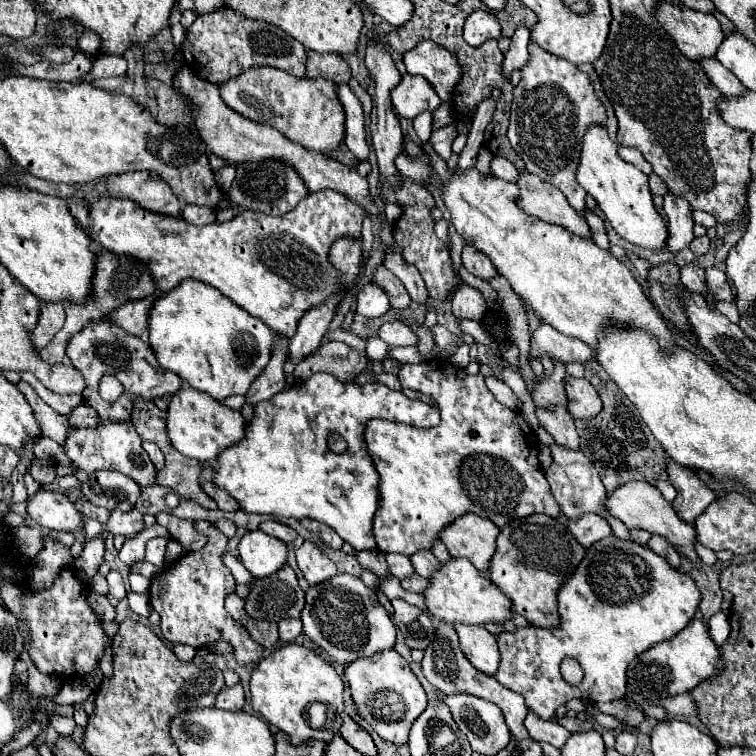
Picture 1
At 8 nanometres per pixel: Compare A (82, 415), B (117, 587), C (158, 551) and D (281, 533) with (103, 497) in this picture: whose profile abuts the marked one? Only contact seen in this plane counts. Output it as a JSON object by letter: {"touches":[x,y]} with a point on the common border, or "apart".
{"A":"apart","B":"apart","C":"apart","D":"apart"}

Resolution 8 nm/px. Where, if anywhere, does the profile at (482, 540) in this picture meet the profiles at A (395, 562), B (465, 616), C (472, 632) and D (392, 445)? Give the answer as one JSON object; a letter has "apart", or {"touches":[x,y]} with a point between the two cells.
{"A":"apart","B":{"touches":[471,563]},"C":"apart","D":{"touches":[468,513]}}

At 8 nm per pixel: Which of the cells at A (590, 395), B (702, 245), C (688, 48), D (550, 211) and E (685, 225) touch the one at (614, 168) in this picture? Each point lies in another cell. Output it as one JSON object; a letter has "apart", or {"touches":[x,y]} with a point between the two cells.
{"A":"apart","B":"apart","C":"apart","D":"apart","E":{"touches":[667,233]}}

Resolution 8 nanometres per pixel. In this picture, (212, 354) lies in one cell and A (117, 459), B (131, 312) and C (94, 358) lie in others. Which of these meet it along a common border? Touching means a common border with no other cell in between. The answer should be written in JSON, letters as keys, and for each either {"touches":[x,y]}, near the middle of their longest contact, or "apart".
{"A":"apart","B":{"touches":[148,316]},"C":{"touches":[161,365]}}

